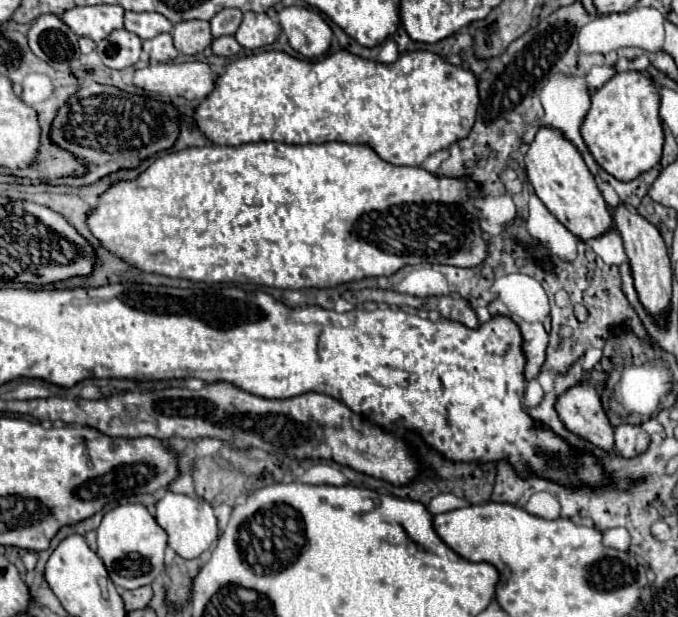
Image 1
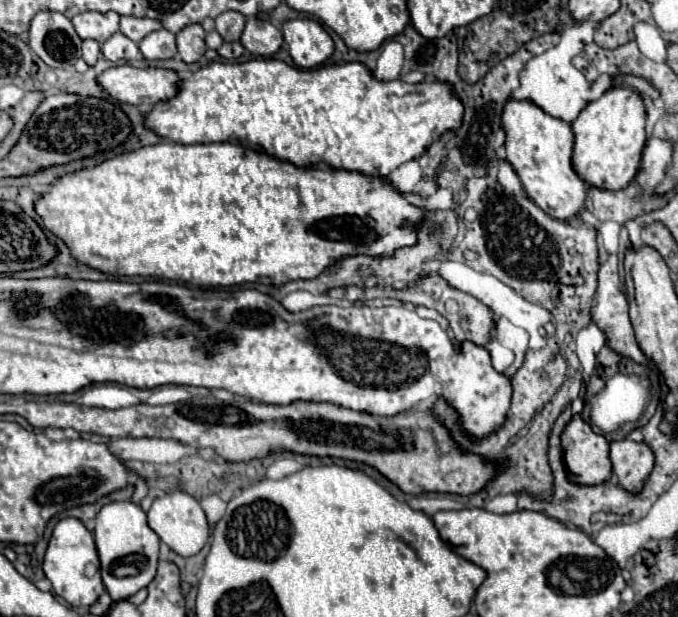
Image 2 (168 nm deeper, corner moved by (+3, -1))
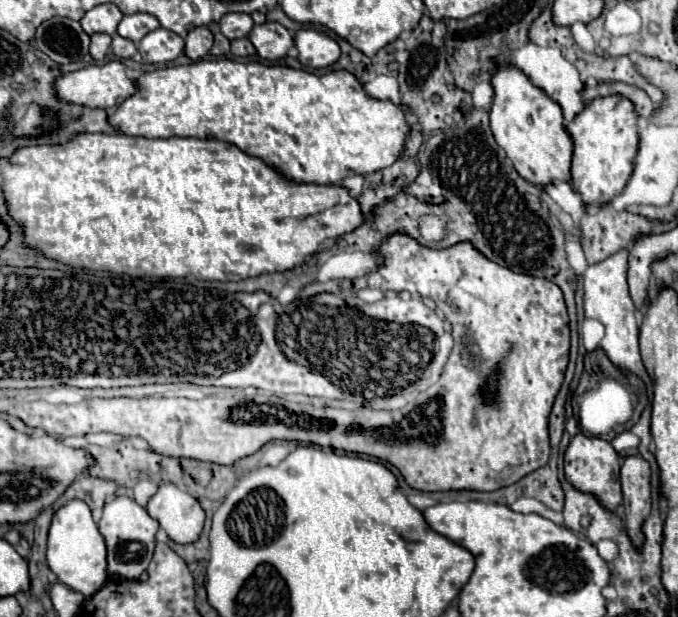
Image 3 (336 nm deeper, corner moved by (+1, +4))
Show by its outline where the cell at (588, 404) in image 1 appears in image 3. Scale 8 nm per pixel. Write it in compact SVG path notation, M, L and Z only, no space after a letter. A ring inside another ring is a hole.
M578 432L564 452L564 474L574 488L594 494L602 502L602 506L616 512L618 504L622 502L622 492L620 492L620 482L618 482L620 462L622 458L616 454L610 442Z

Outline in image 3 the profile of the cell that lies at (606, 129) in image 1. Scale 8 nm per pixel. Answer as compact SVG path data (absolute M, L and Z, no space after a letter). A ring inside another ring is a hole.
M622 94L594 98L566 128L574 140L572 186L586 204L610 202L624 190L638 150L638 114L634 104Z

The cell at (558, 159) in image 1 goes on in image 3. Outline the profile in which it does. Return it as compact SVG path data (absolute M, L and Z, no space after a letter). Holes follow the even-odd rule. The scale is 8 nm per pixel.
M500 66L492 78L492 86L494 86L494 104L490 108L490 128L498 146L512 160L516 172L528 184L534 184L534 186L548 186L552 182L572 182L570 160L572 160L574 142L564 126L562 108L554 100L550 100L540 88L532 86L530 80L514 66Z

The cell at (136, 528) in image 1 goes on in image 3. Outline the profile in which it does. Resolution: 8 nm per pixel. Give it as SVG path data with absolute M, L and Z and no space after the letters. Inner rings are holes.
M116 496L104 504L104 514L98 526L108 548L108 576L138 580L140 574L148 570L148 564L152 560L158 522L150 518L146 508L136 504L136 500L128 496Z

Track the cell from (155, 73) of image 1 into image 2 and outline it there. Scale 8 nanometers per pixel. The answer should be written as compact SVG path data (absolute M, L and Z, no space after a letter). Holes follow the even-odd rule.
M118 65L106 69L96 77L102 91L120 103L136 107L152 107L178 91L178 75L166 69L136 69L132 65Z

